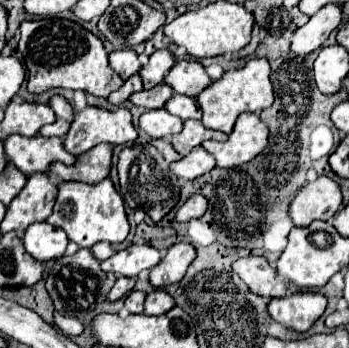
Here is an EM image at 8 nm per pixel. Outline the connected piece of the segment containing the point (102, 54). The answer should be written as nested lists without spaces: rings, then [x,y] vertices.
[[[44,18],[36,22],[20,24],[20,46],[18,46],[26,68],[28,68],[28,92],[44,94],[52,88],[84,90],[88,94],[108,98],[110,92],[118,90],[124,80],[114,74],[108,64],[108,52],[100,38],[82,28],[72,20]]]

